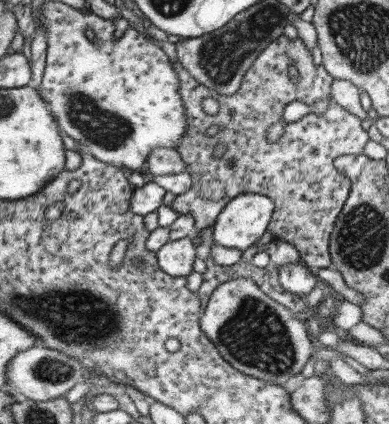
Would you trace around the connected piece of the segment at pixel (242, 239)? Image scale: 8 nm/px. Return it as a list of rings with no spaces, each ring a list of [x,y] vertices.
[[[245,193],[233,197],[219,212],[214,226],[214,242],[244,252],[268,230],[274,201],[266,195]]]

